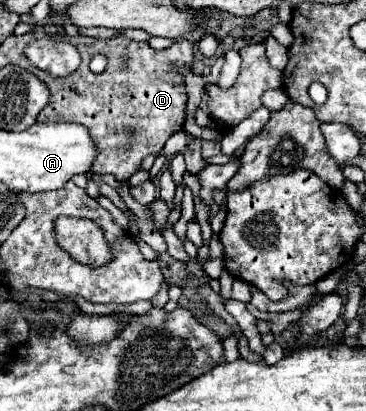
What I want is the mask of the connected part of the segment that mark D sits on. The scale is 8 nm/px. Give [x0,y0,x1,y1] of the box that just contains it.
[38,36,192,182]

